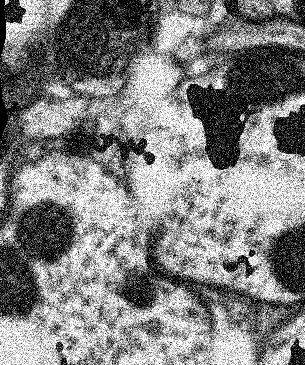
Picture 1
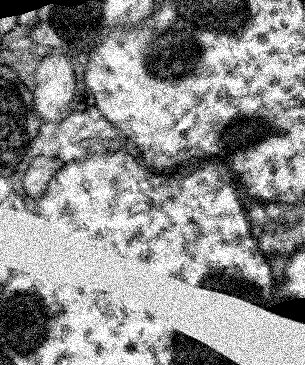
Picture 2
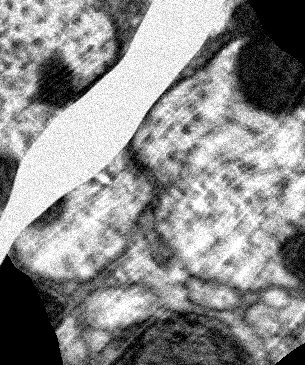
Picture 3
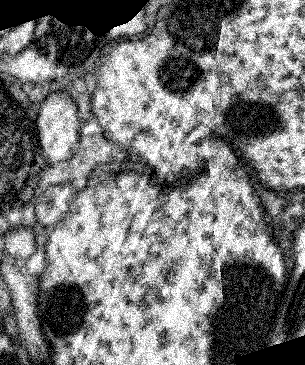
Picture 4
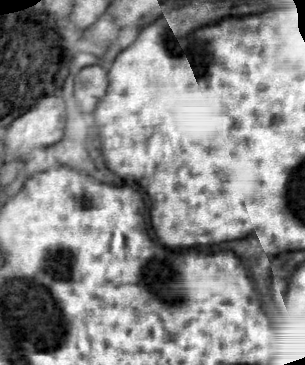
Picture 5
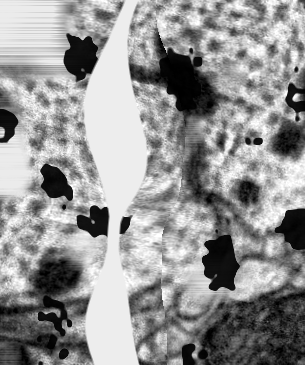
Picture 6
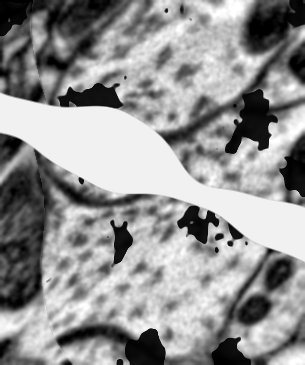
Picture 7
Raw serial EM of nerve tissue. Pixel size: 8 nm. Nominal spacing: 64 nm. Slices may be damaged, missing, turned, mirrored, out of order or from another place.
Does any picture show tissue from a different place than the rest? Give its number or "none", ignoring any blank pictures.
7

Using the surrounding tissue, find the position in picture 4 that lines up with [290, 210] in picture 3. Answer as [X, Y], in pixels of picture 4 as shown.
[110, 306]

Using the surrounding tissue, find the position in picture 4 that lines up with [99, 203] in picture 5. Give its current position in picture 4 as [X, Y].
[155, 142]

